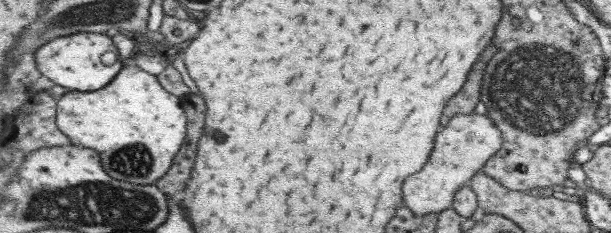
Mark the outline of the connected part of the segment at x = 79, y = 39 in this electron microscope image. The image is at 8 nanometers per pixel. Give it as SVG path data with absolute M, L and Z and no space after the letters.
M90 32L54 39L36 53L35 61L42 75L46 75L48 79L52 79L62 87L76 91L98 91L106 87L126 64L126 61L120 57L114 41L108 35Z

